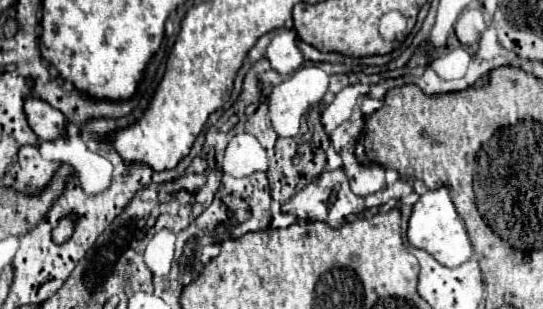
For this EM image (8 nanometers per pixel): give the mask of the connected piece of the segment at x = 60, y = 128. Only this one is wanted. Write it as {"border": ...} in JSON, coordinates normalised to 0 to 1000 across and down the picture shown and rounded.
{"border":[[[55,314],[44,340],[48,353],[48,372],[52,372],[52,398],[59,411],[59,424],[81,450],[81,456],[103,456],[118,437],[118,417],[122,417],[122,379],[92,346],[85,327],[77,320],[66,320],[66,314]]]}

